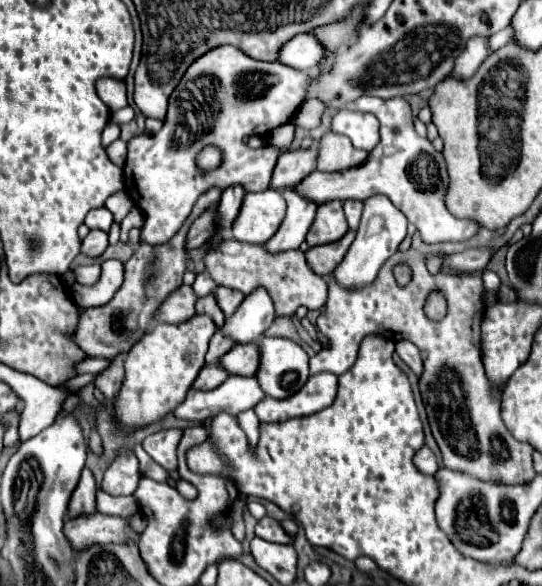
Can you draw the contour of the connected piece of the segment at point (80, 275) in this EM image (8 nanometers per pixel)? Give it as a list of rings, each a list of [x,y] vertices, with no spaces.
[[[94,263],[94,265],[86,265],[86,267],[78,267],[74,273],[76,273],[78,283],[94,285],[94,283],[98,283],[98,277],[100,277],[100,265]]]

